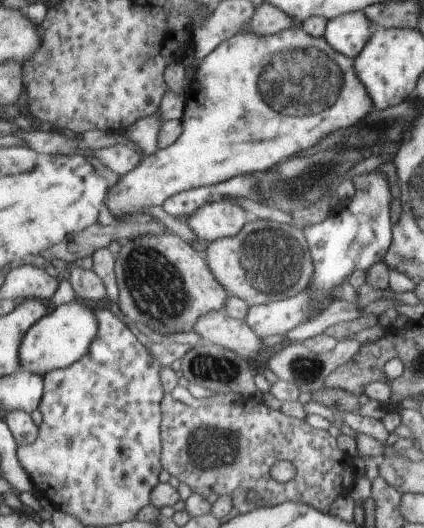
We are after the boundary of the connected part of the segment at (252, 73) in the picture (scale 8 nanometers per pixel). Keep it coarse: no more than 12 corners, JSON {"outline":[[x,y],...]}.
{"outline":[[300,27],[199,61],[182,128],[108,189],[115,222],[255,175],[374,110]]}

